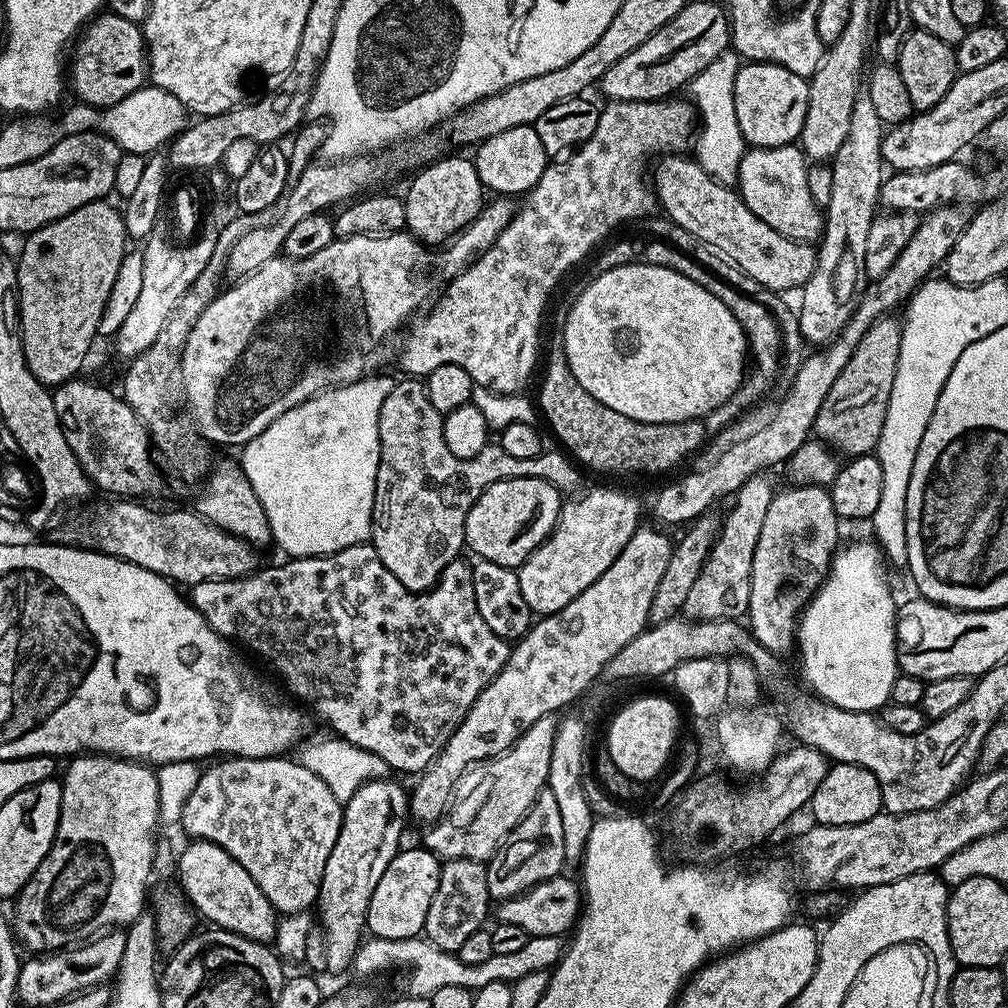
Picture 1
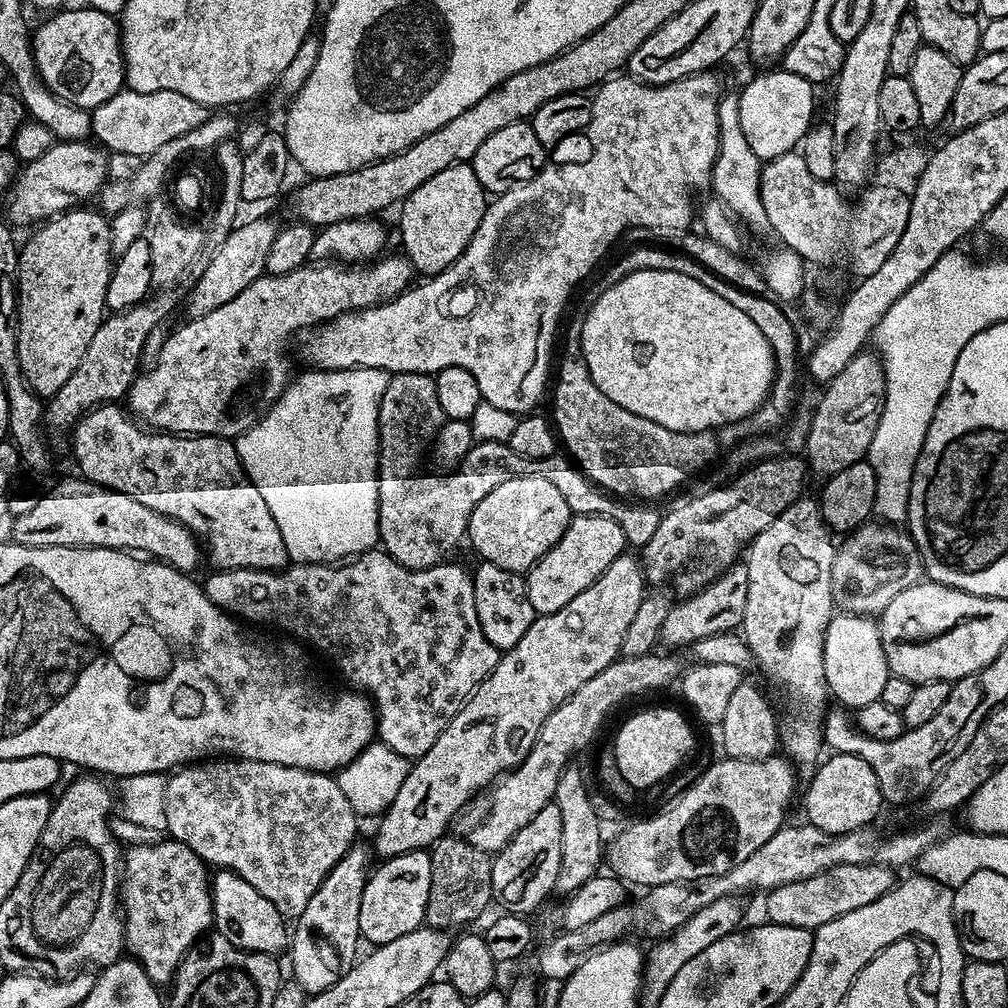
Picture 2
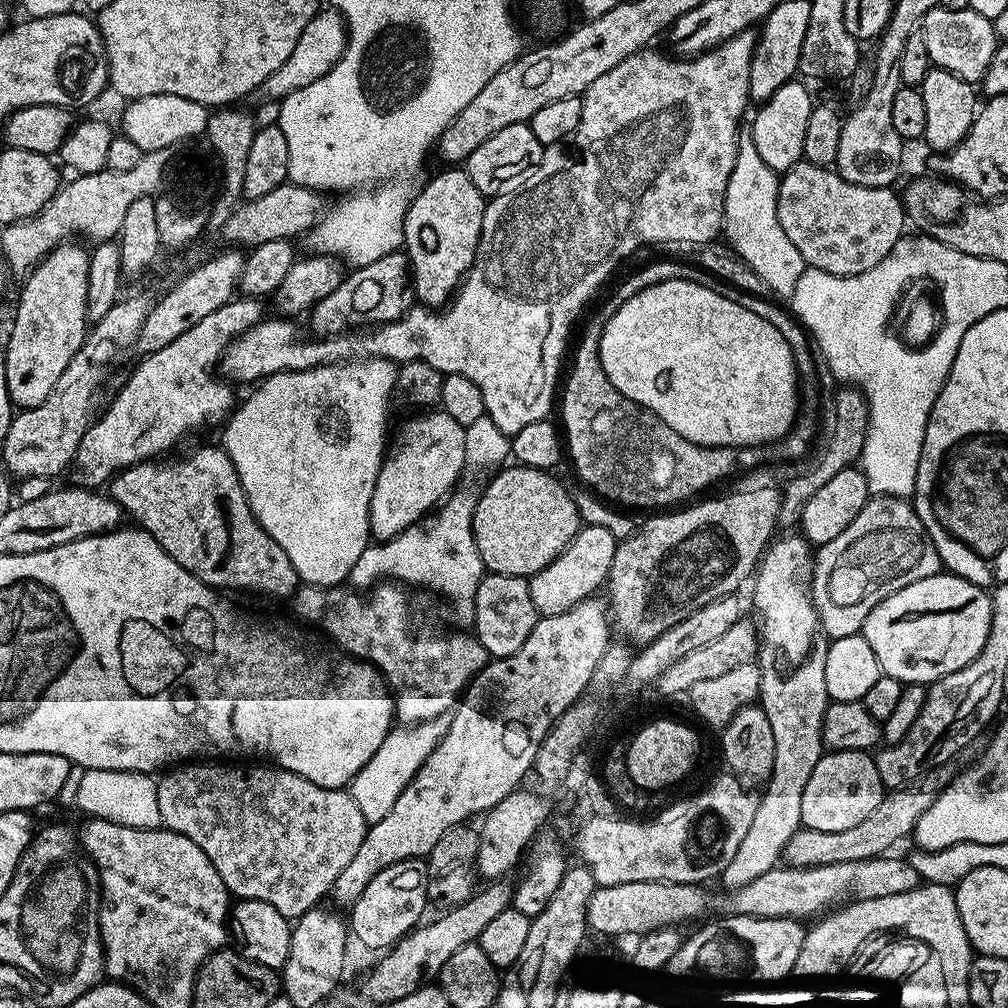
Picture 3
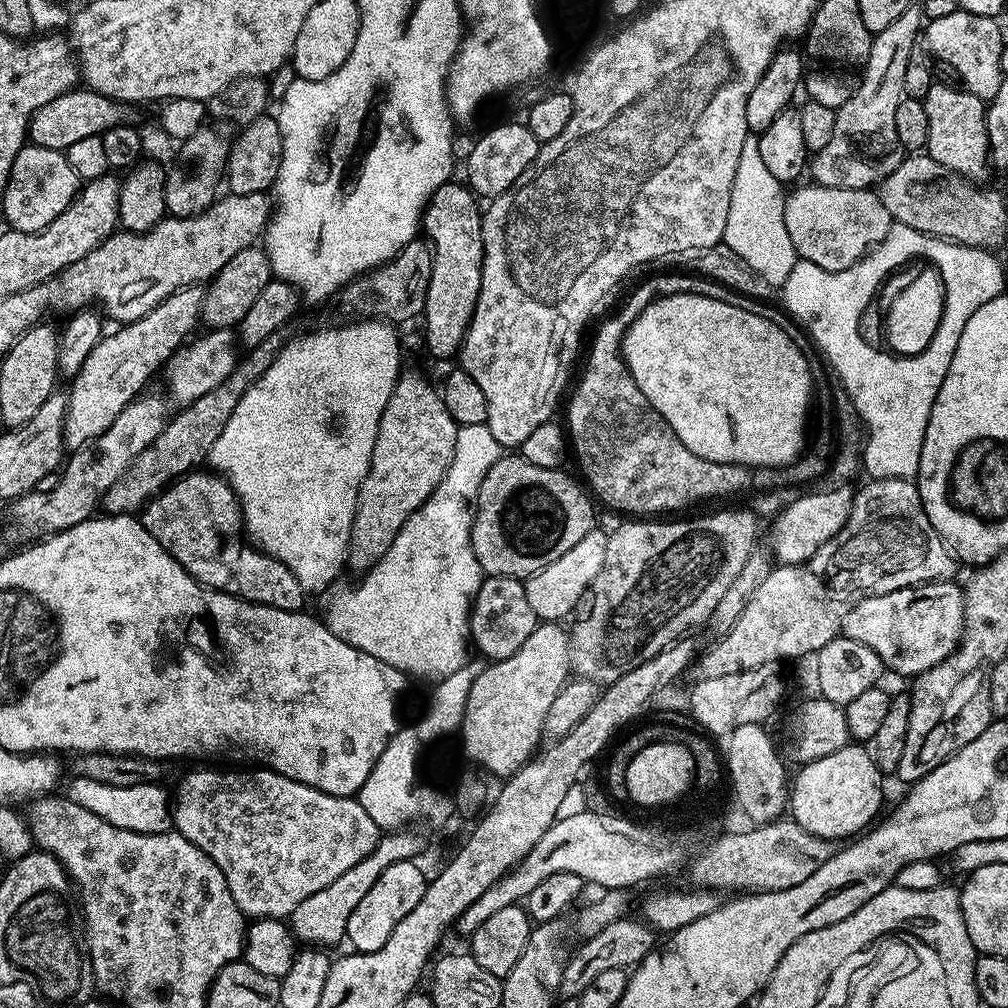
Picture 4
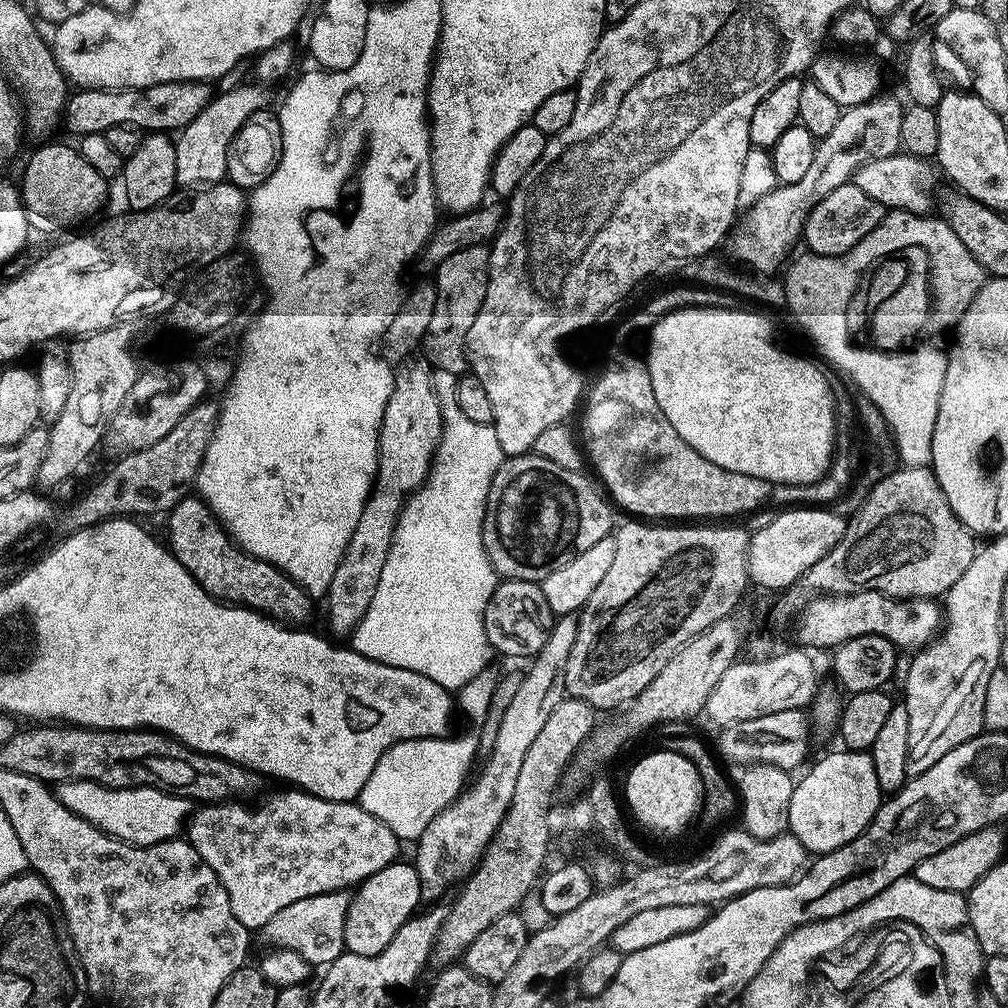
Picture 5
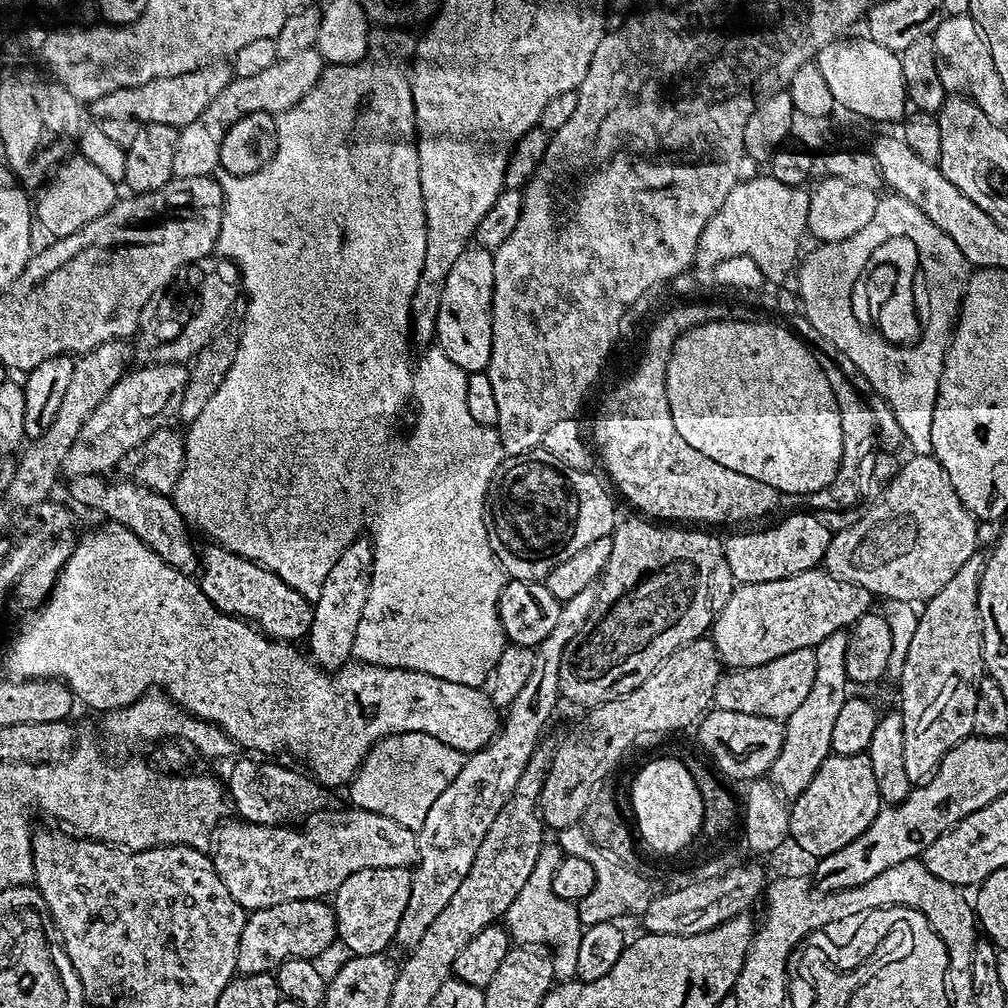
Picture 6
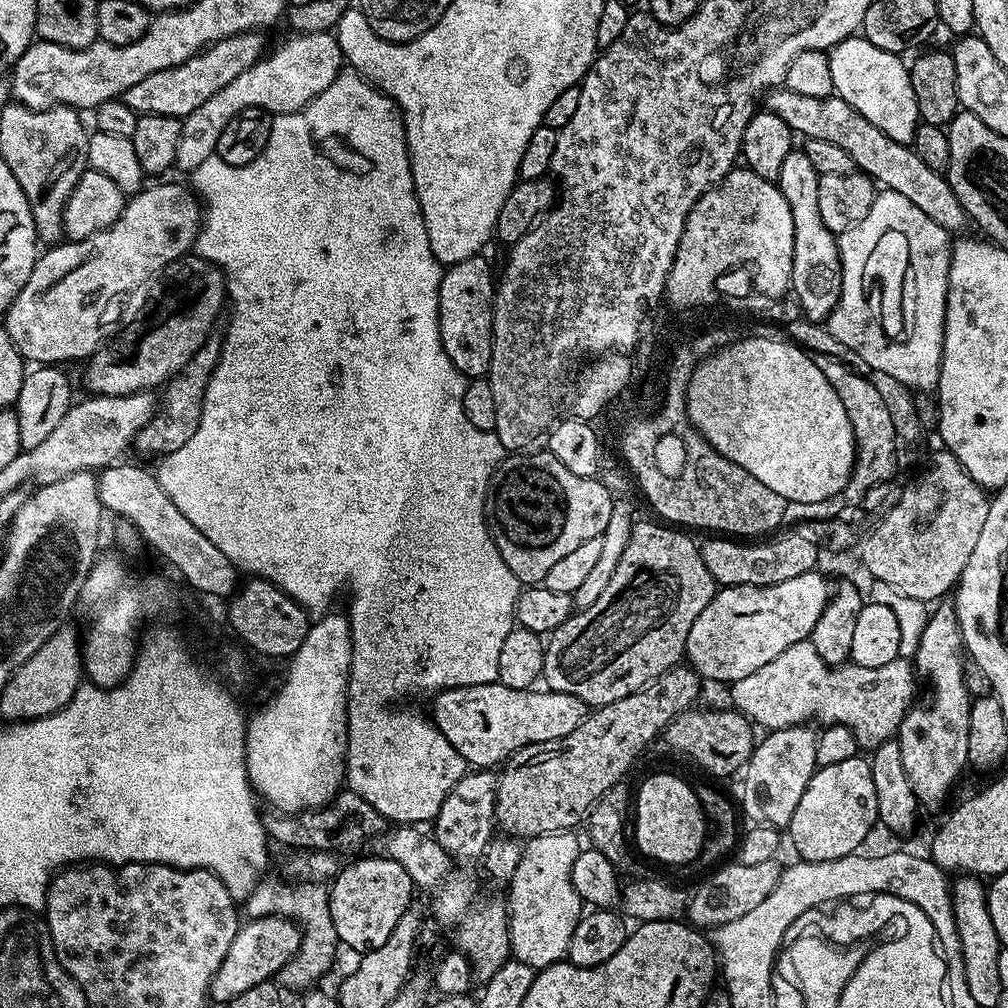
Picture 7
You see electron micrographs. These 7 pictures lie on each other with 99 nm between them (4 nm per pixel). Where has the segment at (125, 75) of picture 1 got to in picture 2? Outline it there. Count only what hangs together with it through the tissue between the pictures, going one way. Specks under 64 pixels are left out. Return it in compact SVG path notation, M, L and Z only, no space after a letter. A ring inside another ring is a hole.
M68 6L49 16L52 17L37 32L35 29L30 40L32 59L44 85L58 98L89 110L102 106L102 102L114 98L114 94L122 91L125 87L124 51L120 45L120 25L117 17L102 14L102 10L94 10L87 6L81 8Z

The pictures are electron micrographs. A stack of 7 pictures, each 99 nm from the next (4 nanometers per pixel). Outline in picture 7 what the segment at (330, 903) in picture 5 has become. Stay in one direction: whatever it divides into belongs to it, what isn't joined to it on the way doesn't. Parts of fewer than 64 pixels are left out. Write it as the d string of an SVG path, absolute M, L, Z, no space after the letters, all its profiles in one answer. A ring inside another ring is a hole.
M264 916L241 923L234 942L230 942L230 950L226 950L226 958L222 958L222 966L212 979L211 999L224 1006L238 998L238 994L250 990L250 986L272 980L299 952L301 935L300 925L287 916Z

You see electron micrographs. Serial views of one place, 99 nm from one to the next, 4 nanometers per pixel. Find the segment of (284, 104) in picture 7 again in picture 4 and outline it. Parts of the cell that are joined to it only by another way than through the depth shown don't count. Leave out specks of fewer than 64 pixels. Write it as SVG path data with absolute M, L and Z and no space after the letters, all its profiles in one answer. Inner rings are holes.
M209 126L200 127L197 132L190 134L188 140L183 141L179 145L180 156L188 165L185 168L176 168L173 172L169 171L164 178L164 189L166 190L166 206L168 207L167 215L180 216L181 218L190 218L197 216L206 211L209 206L216 203L218 199L218 191L216 187L221 187L222 181L226 176L226 165L228 163L228 150L230 140L223 136L216 128L208 128Z

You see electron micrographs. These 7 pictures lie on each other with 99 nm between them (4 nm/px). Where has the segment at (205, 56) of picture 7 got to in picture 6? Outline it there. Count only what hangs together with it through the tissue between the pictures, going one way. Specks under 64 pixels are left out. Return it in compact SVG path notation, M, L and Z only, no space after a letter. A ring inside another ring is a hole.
M208 63L186 74L174 74L170 78L154 78L150 82L142 82L142 86L130 86L122 90L113 90L111 94L102 94L102 98L91 101L90 108L97 121L106 118L130 118L139 120L141 124L165 124L178 129L185 128L190 122L194 122L194 118L198 118L198 114L202 114L202 110L206 110L206 106L210 106L210 102L214 102L214 98L218 98L218 94L222 94L222 90L226 90L226 86L234 79L234 72L224 65L227 63Z

